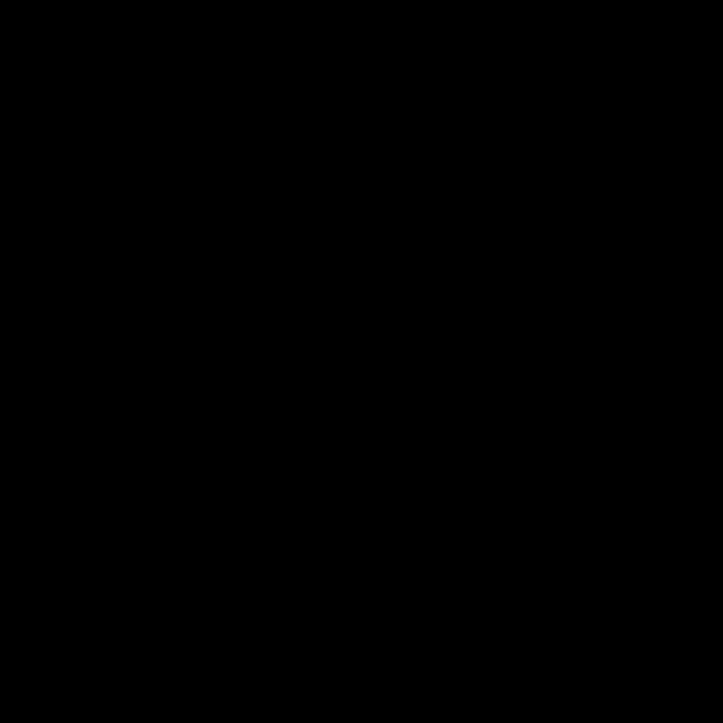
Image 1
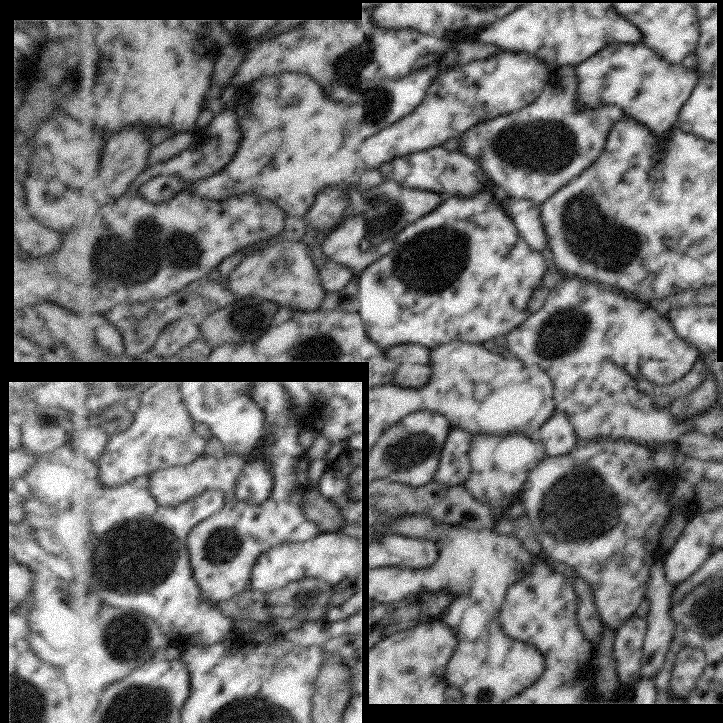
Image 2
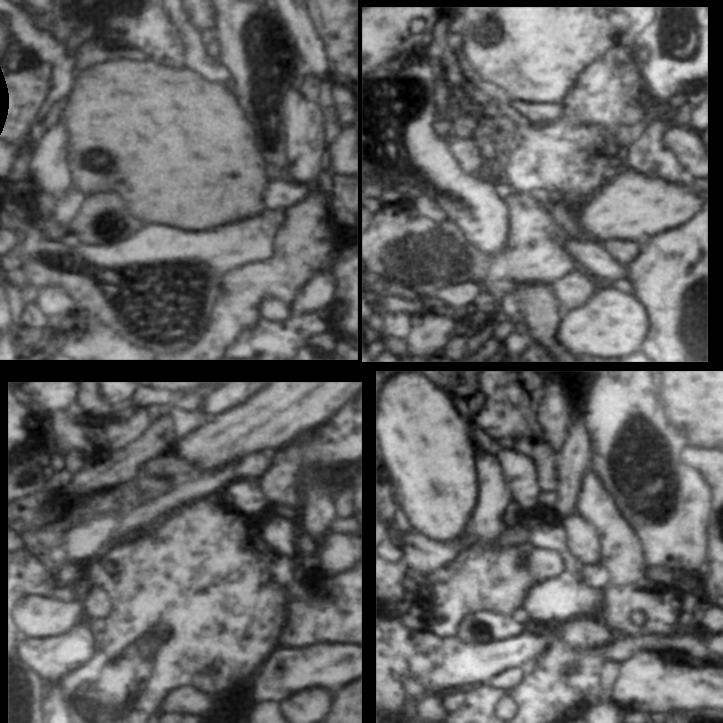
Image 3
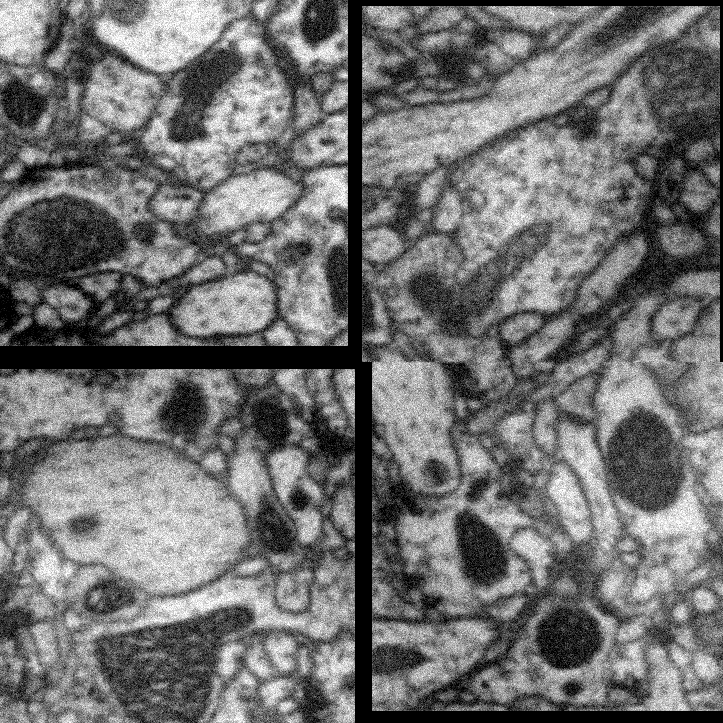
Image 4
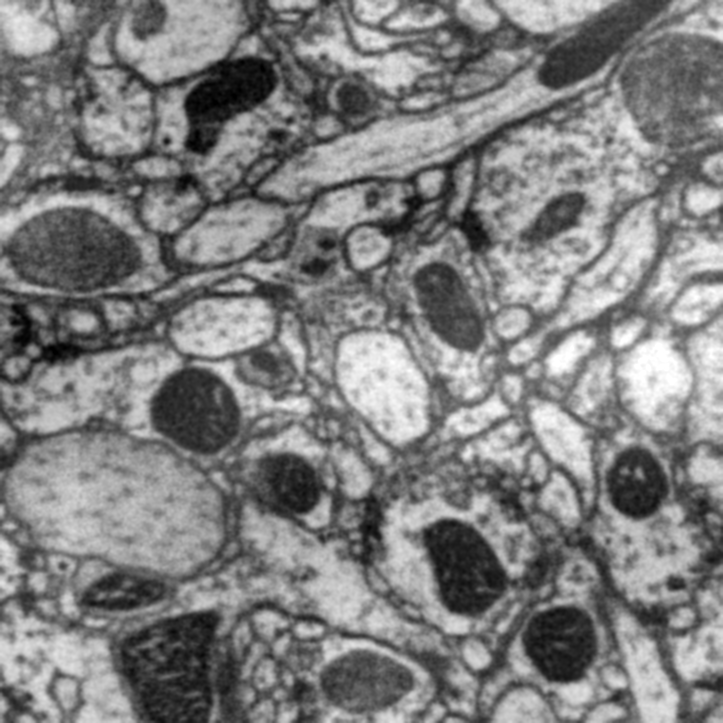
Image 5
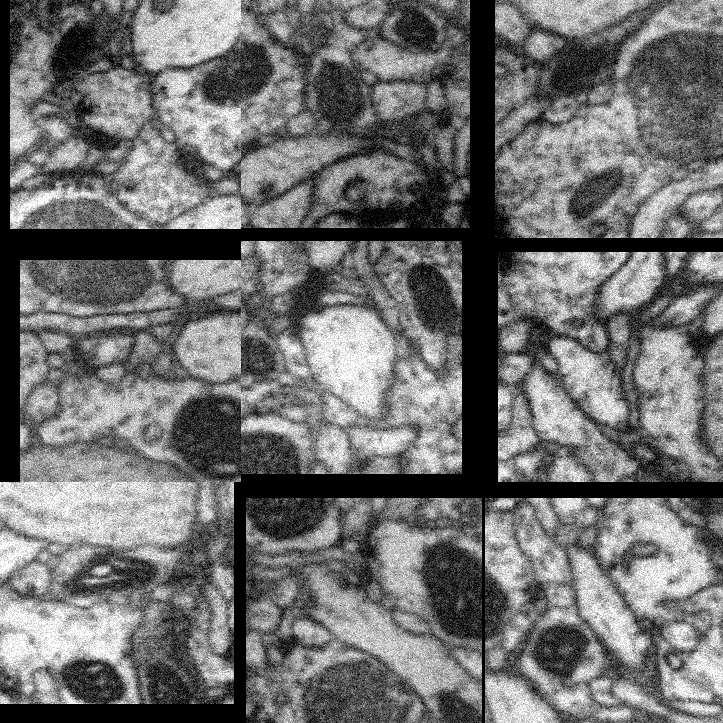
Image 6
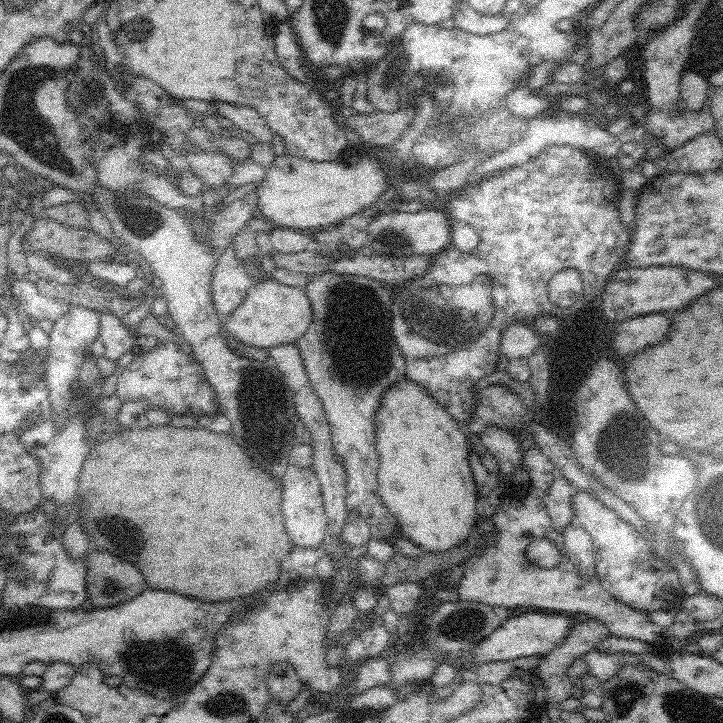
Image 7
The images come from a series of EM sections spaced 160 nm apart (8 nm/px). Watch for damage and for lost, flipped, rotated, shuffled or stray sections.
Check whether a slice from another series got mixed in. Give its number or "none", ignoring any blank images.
2

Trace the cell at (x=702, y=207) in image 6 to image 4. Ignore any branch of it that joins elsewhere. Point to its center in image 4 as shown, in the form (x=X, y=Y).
(x=698, y=196)

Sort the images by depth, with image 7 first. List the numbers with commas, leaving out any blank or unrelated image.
7, 3, 4, 5, 6

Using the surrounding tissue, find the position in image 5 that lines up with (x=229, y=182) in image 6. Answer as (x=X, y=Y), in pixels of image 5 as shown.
(x=219, y=194)

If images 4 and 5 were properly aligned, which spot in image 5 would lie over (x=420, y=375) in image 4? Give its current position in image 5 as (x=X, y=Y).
(x=410, y=388)

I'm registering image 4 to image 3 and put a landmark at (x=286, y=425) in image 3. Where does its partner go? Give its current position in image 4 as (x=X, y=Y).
(x=637, y=49)

